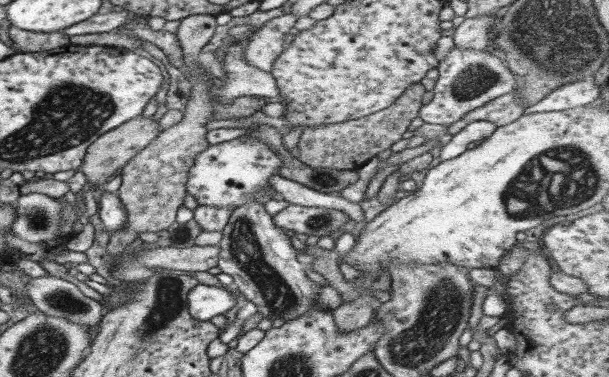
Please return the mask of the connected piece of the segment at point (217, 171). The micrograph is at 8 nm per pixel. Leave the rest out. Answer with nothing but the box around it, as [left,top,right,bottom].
[185,138,281,210]

